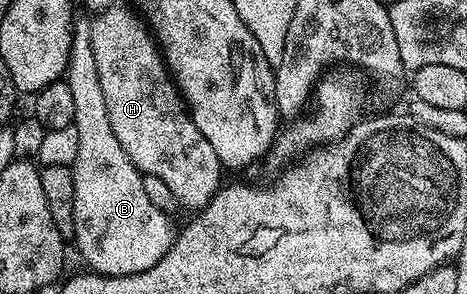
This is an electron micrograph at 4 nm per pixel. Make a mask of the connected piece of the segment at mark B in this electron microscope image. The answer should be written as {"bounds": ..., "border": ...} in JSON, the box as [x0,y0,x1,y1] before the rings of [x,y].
{"bounds":[65,18,177,277],"border":[[[74,18],[65,80],[69,92],[73,95],[74,125],[77,127],[77,159],[71,170],[75,228],[73,244],[79,248],[79,253],[87,264],[84,266],[102,276],[128,277],[141,271],[149,271],[149,267],[158,263],[175,244],[177,229],[176,226],[171,226],[172,218],[168,214],[153,207],[149,194],[145,192],[143,174],[129,159],[129,155],[125,155],[125,147],[117,143],[117,135],[113,135],[113,126],[109,123],[109,110],[105,108],[105,95],[101,91],[101,75],[97,75],[97,59],[93,59],[91,21],[88,18]]]}

